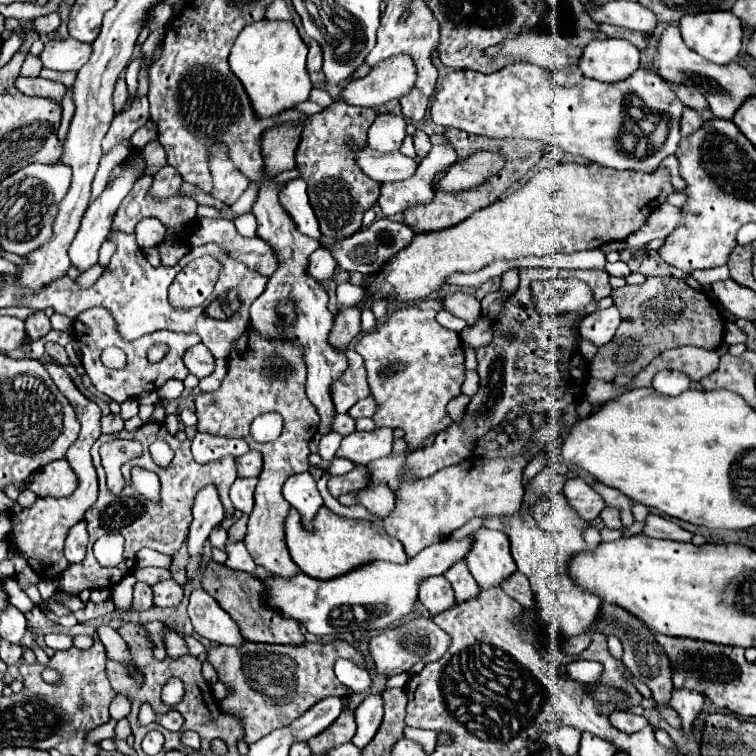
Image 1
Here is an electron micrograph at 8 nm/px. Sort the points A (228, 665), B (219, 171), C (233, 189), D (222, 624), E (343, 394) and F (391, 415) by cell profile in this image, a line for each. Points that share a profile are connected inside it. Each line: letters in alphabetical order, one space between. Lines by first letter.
A
B C
D
E
F

